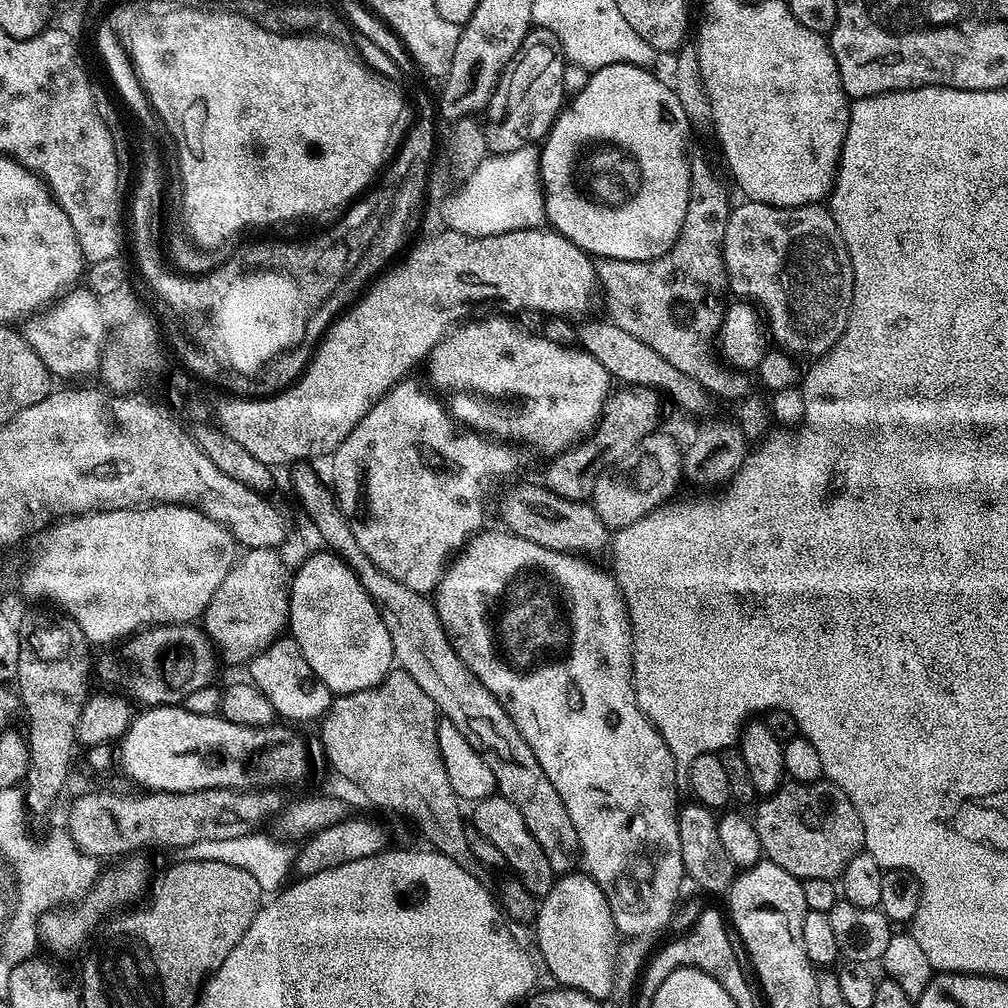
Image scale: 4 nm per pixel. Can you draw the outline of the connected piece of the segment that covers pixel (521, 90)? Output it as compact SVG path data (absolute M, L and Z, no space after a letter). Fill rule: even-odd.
M542 27L529 31L523 46L504 67L496 91L492 93L492 121L487 121L486 131L488 147L493 153L527 148L548 135L552 123L566 104L564 64L566 57L554 33Z

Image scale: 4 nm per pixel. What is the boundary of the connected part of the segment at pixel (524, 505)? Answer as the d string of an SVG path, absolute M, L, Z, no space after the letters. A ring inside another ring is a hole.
M543 486L518 489L504 508L504 520L508 523L505 524L507 531L515 536L538 542L538 546L546 546L546 550L571 552L581 558L592 558L595 552L603 548L605 551L610 544L610 530L591 503L555 496Z

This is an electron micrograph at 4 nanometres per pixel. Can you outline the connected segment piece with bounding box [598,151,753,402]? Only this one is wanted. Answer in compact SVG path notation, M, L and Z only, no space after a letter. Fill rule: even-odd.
M693 151L688 158L690 166L690 182L692 183L692 197L686 210L686 218L682 222L682 230L670 246L666 254L653 260L604 260L599 265L598 276L602 281L602 290L606 292L610 308L611 323L617 324L626 334L634 334L638 342L646 342L666 358L666 362L678 366L682 374L690 374L690 378L698 378L698 382L708 389L713 397L721 396L724 400L740 402L753 390L745 373L740 370L732 371L727 367L717 368L710 355L707 344L713 343L719 333L720 323L724 317L726 300L720 295L726 292L726 277L724 274L724 235L726 222L730 218L734 207L733 201L728 201L728 188L720 181L712 160L704 152Z

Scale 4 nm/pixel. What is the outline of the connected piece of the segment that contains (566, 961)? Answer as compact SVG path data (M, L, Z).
M570 874L557 879L550 894L539 901L534 921L539 959L562 988L573 988L601 1002L612 996L616 981L618 933L606 894L587 874Z

